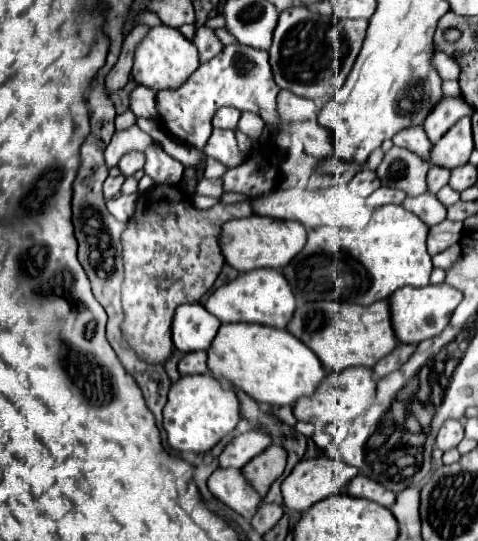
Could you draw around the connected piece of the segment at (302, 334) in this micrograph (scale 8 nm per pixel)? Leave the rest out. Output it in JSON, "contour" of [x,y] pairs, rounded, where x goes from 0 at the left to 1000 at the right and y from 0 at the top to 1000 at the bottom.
{"contour":[[[699,555],[640,558],[619,569],[598,610],[632,628],[695,688],[715,688],[728,677],[778,680],[799,658],[816,654],[833,632],[820,610],[812,555],[795,555],[774,566],[711,562]]]}

